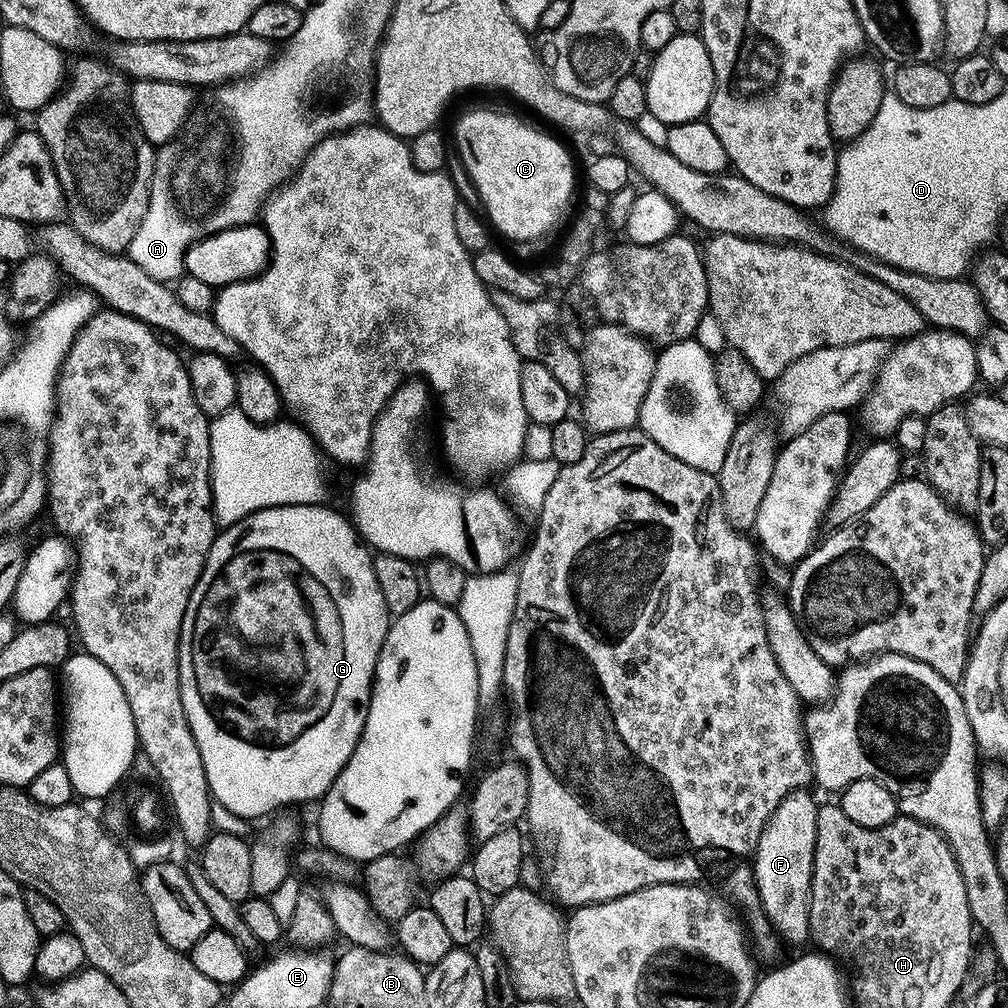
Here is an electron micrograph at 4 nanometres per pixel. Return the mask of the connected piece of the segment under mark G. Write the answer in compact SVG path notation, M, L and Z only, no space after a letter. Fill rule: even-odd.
M282 504L271 508L264 508L251 513L236 524L229 524L217 535L212 544L210 554L204 563L202 574L190 594L190 602L186 606L186 614L182 618L182 630L180 631L180 693L182 694L182 706L186 710L186 718L190 730L194 734L194 742L198 746L198 754L202 758L202 766L206 770L208 790L213 799L226 809L238 816L243 816L249 822L255 821L255 816L267 817L277 810L284 810L287 804L304 804L307 800L319 801L328 792L330 785L336 780L336 775L346 766L350 754L356 749L356 743L360 741L360 735L364 729L364 723L368 717L368 707L372 701L372 686L376 679L376 663L380 657L380 651L384 645L384 639L388 633L390 617L386 610L386 602L382 598L382 590L378 590L378 578L374 578L374 566L372 565L373 553L366 547L365 541L358 535L351 519L332 508L324 508L319 504Z

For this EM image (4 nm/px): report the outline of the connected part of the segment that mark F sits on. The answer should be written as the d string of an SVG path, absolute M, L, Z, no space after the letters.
M797 790L782 798L758 838L758 846L750 864L752 875L756 877L760 907L772 923L772 931L785 945L800 944L809 939L808 899L818 807L818 800L810 793L808 790Z

